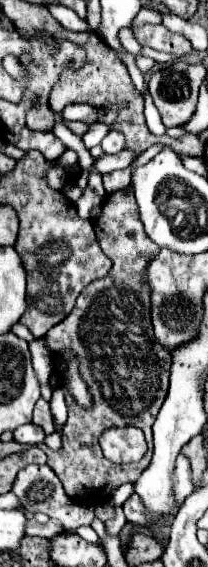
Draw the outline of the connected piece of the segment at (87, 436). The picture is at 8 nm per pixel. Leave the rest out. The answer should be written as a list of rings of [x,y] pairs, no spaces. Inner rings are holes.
[[[133,186],[107,196],[103,212],[95,220],[95,234],[101,250],[113,266],[105,278],[91,282],[79,294],[73,312],[45,336],[55,354],[65,348],[71,348],[77,354],[81,374],[95,396],[95,408],[89,412],[81,410],[71,396],[65,396],[69,418],[65,424],[63,450],[46,450],[44,443],[38,447],[47,454],[47,464],[63,482],[67,496],[81,498],[81,488],[85,488],[85,494],[89,492],[89,496],[95,496],[93,500],[109,500],[115,488],[125,482],[135,482],[151,462],[151,426],[169,388],[171,354],[153,336],[149,312],[151,290],[145,282],[145,270],[159,254],[159,246],[143,230],[137,202],[133,198]],[[117,426],[137,426],[147,434],[149,450],[143,460],[113,464],[103,458],[99,436],[101,432]]]

